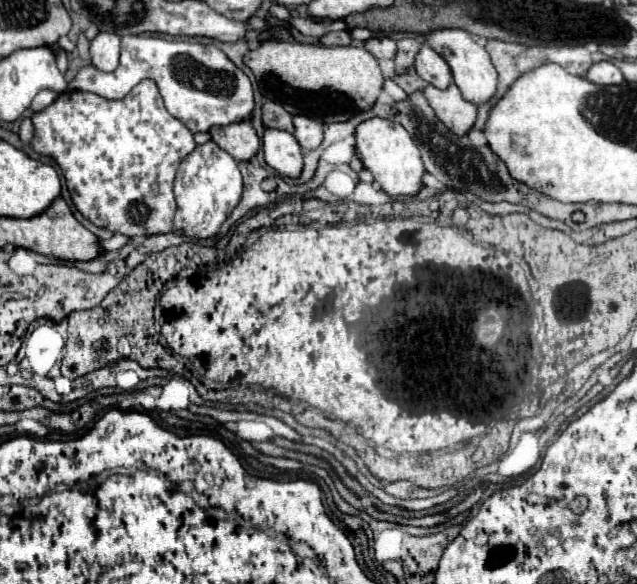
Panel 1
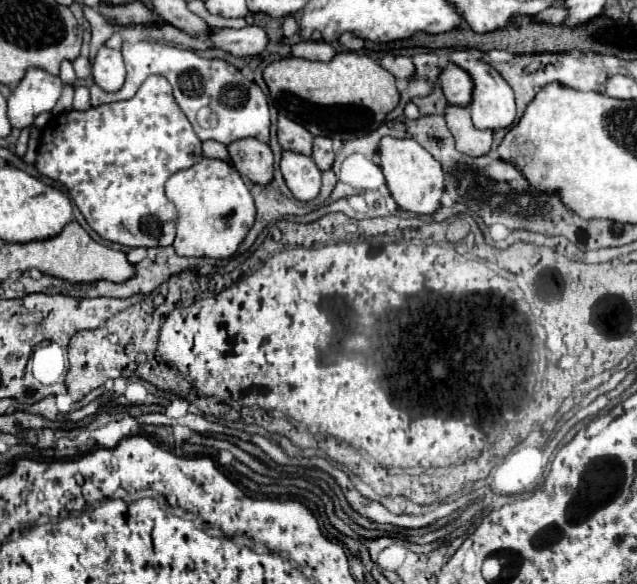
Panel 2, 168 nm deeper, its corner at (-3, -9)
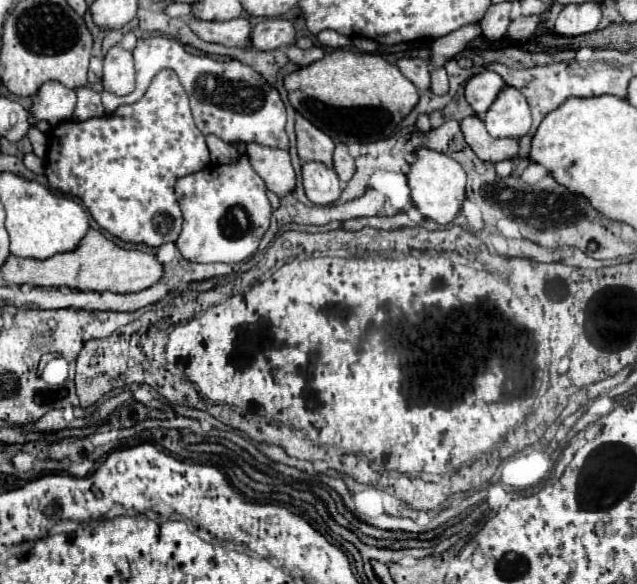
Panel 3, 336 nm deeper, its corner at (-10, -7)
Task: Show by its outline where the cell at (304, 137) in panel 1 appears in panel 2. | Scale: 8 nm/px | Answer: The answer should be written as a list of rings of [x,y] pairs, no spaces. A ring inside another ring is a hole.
[[[327,136],[313,138],[313,154],[311,154],[311,158],[315,160],[315,164],[317,164],[319,170],[329,170],[331,168],[335,152],[333,152],[331,140]]]

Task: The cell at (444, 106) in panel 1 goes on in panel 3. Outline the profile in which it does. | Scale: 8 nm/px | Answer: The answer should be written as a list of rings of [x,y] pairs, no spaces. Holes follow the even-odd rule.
[[[478,116],[464,118],[460,122],[460,128],[464,132],[466,144],[484,162],[500,162],[500,160],[508,160],[508,158],[516,158],[518,156],[518,140],[492,138],[486,132],[484,122]]]

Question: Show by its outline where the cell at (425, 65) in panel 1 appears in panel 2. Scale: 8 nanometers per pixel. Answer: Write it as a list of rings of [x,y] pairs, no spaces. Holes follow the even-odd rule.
[[[441,64],[439,72],[439,84],[443,88],[443,94],[449,104],[457,106],[467,106],[471,102],[471,92],[473,92],[473,82],[465,70],[461,70],[455,64]]]

